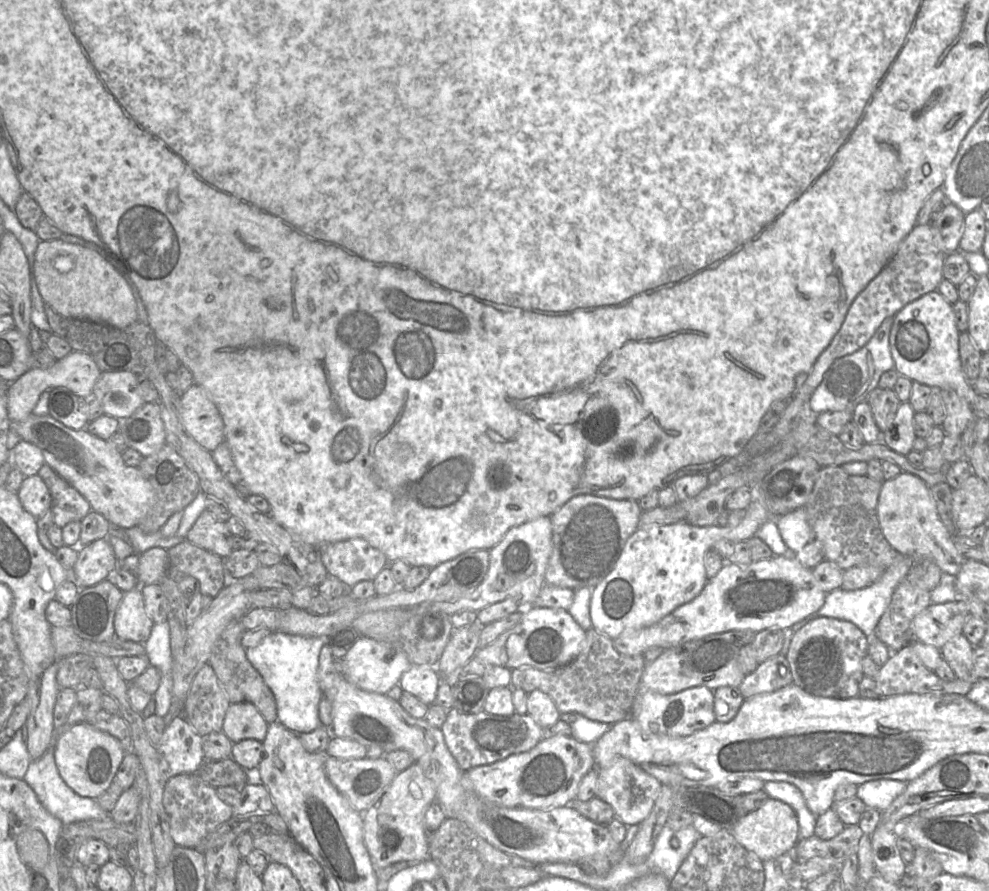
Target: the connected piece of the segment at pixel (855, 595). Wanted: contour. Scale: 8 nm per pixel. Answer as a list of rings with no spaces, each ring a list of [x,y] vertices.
[[[899,553],[899,560],[887,568],[878,581],[866,588],[858,590],[846,591],[842,588],[838,588],[827,593],[825,603],[818,611],[796,622],[790,629],[796,632],[816,618],[829,617],[854,623],[869,638],[876,636],[877,625],[888,608],[895,589],[906,580],[906,576],[912,565],[913,558],[906,557]]]

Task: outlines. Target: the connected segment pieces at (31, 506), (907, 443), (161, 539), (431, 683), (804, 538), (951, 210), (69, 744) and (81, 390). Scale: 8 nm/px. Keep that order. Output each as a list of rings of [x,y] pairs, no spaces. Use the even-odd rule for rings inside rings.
[[[38,475],[25,477],[17,495],[23,508],[36,518],[51,509],[50,491]]]
[[[901,402],[890,428],[882,433],[881,441],[891,450],[906,457],[913,450],[917,437],[914,429],[915,413],[909,402]]]
[[[138,526],[127,529],[113,527],[111,535],[117,535],[119,538],[129,542],[137,554],[142,554],[154,547],[169,550],[186,540],[176,535],[164,537],[160,531],[146,533]]]
[[[411,666],[400,678],[399,686],[430,706],[435,703],[438,687],[443,682],[434,667]]]
[[[805,506],[786,515],[773,518],[773,520],[777,524],[789,554],[796,554],[805,545],[814,540],[814,533],[809,525]]]
[[[947,202],[936,219],[930,223],[939,231],[946,255],[959,250],[965,213],[955,204]]]
[[[79,723],[57,738],[54,759],[60,777],[71,790],[82,797],[96,799],[112,784],[125,754],[117,738],[90,723]]]
[[[72,350],[67,356],[56,360],[47,369],[32,367],[17,380],[10,383],[6,389],[8,416],[11,422],[25,420],[33,413],[40,395],[56,387],[65,387],[83,398],[91,398],[94,385],[101,374],[94,360],[84,352]]]

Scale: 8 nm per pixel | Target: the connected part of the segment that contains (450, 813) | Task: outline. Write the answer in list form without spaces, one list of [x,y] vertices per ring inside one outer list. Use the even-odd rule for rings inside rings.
[[[328,644],[320,651],[318,682],[322,696],[332,705],[332,736],[355,740],[366,747],[378,746],[385,753],[399,749],[408,751],[425,776],[434,782],[436,802],[446,817],[463,821],[494,847],[537,866],[544,863],[576,863],[583,857],[595,854],[609,856],[620,849],[620,843],[613,840],[607,825],[592,822],[571,806],[549,810],[504,807],[485,802],[467,791],[463,785],[464,771],[449,751],[442,730],[431,726],[426,719],[412,717],[398,701],[349,683],[335,669],[334,656]]]

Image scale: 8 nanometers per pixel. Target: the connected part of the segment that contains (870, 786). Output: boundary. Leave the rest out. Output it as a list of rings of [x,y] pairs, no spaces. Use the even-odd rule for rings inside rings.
[[[879,779],[865,782],[857,787],[858,797],[867,808],[886,810],[896,797],[902,794],[908,782]]]

